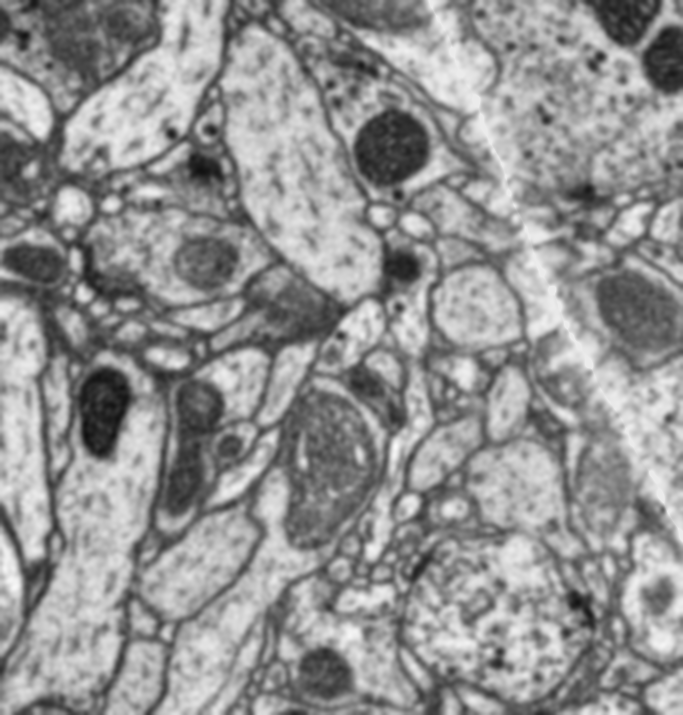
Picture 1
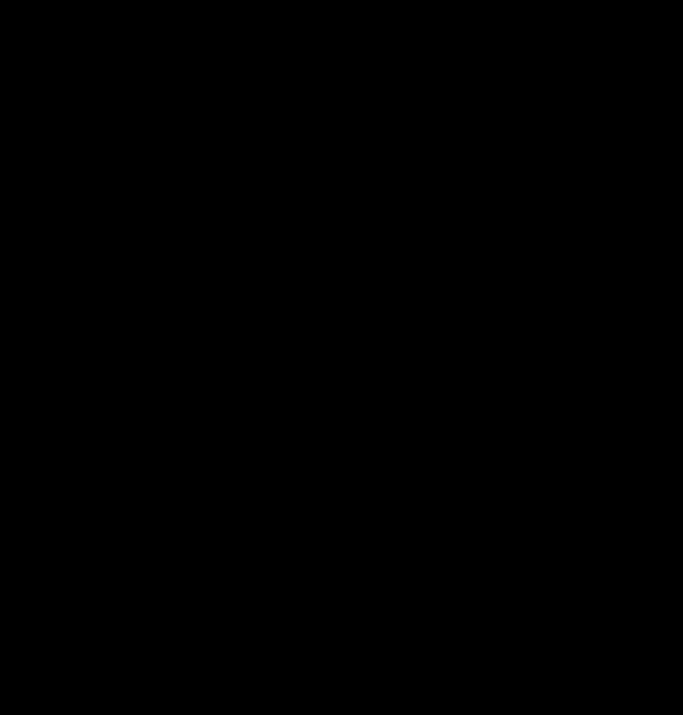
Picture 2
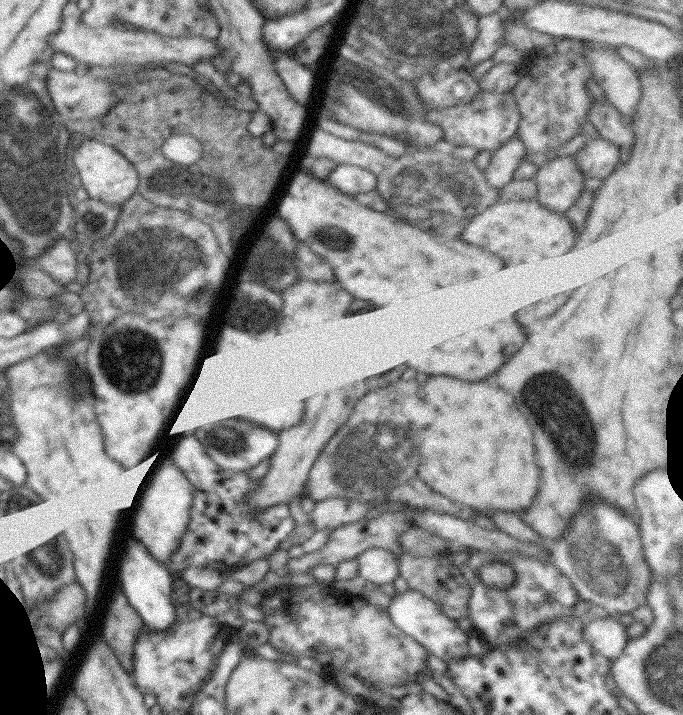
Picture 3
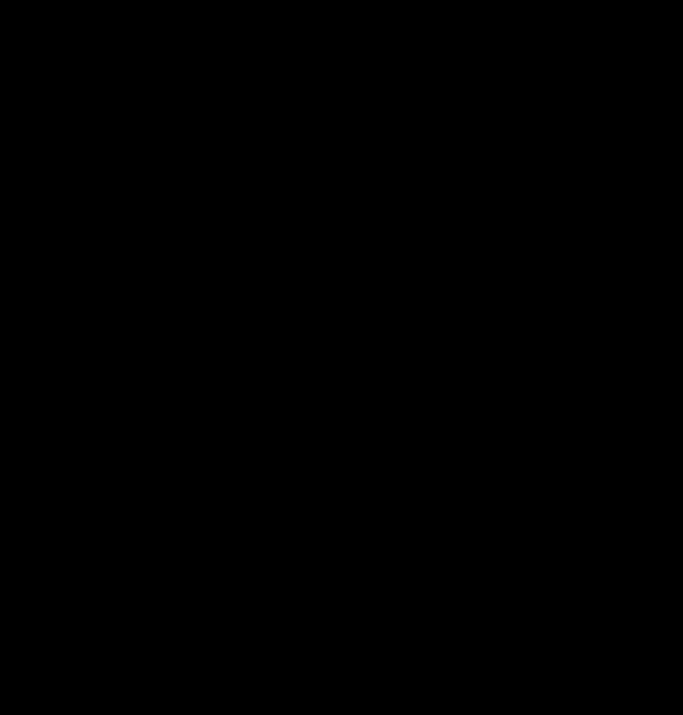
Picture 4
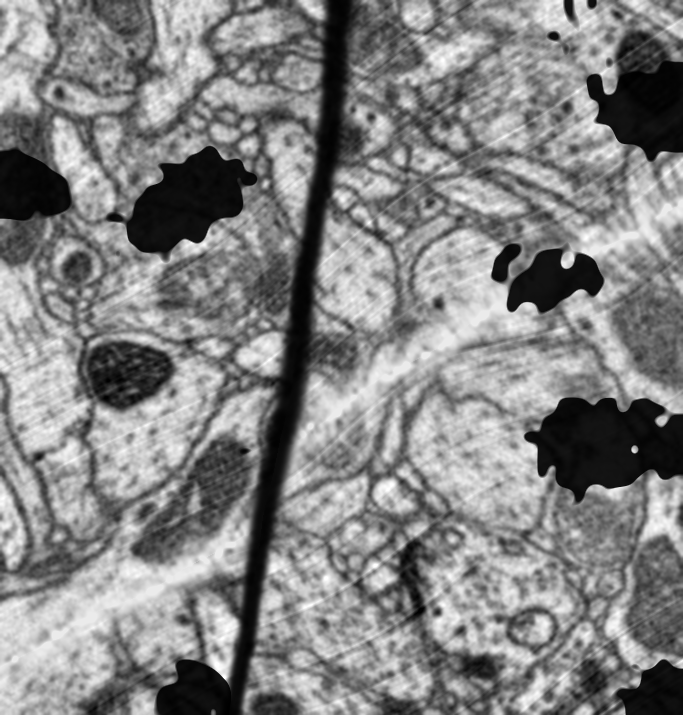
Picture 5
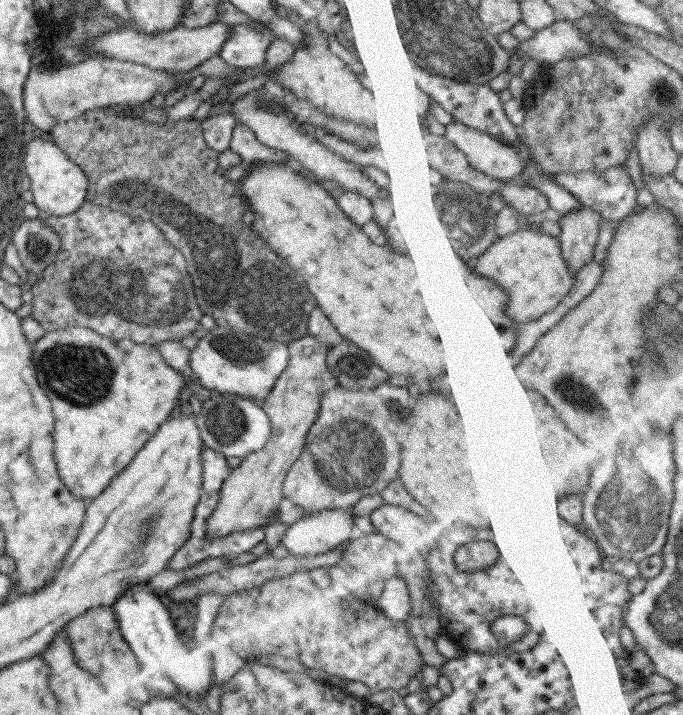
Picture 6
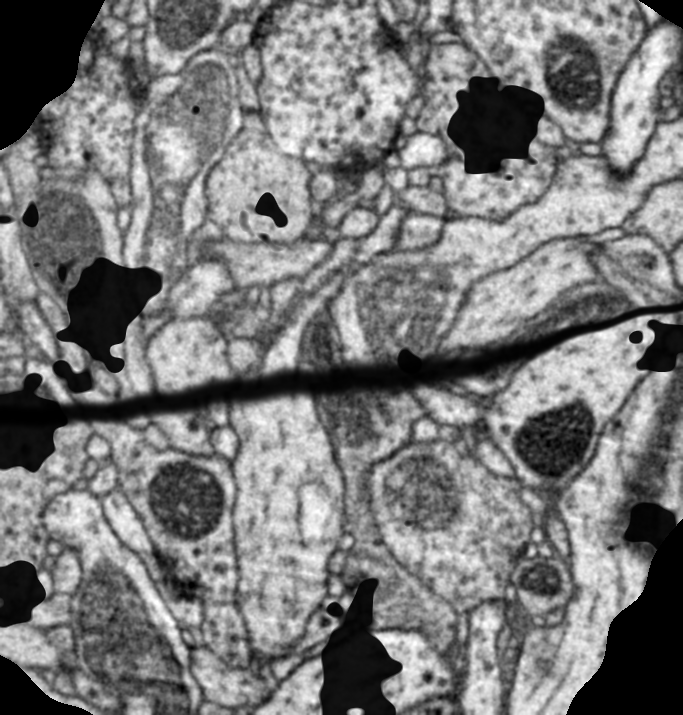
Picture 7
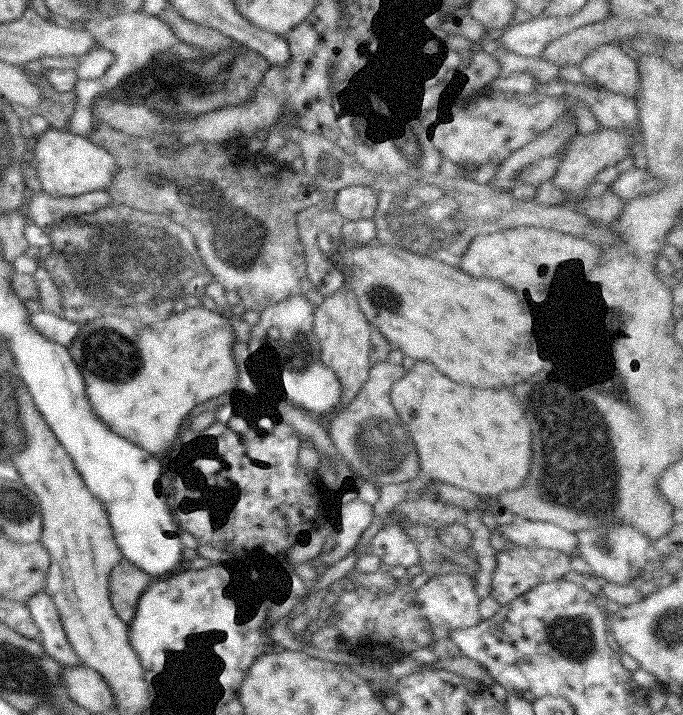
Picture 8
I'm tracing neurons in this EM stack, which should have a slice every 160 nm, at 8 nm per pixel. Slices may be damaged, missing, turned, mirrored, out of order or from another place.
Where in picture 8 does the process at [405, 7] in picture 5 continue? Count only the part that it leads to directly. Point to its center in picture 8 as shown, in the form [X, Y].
[492, 7]

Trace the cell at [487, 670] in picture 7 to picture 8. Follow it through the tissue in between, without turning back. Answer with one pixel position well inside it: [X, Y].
[71, 166]

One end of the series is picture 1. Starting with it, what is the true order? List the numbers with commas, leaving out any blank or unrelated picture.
1, 7, 5, 6, 3, 8

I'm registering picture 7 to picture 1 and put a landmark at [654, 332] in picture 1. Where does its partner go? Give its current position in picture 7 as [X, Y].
[61, 228]

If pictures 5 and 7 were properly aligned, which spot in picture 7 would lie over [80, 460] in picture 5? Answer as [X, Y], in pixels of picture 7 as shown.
[637, 388]

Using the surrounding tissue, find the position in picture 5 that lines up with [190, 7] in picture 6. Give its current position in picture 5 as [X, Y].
[217, 7]

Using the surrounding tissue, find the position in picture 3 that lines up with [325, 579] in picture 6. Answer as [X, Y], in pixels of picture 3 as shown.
[336, 571]

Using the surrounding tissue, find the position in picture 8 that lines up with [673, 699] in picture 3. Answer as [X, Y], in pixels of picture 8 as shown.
[663, 652]

